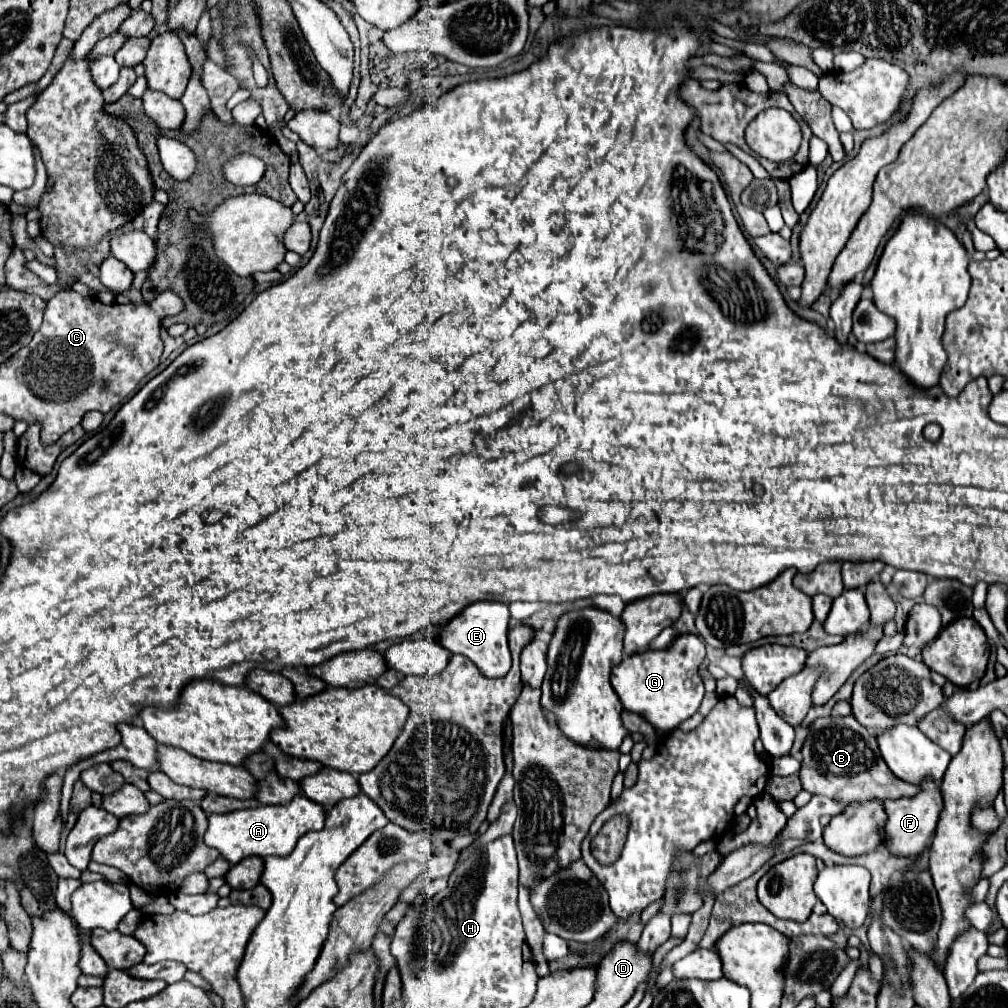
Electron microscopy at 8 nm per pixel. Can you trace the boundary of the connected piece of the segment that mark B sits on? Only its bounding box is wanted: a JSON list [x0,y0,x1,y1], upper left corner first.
[799,715,919,801]

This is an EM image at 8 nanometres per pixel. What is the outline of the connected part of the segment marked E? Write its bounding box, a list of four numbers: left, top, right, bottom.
[439,601,511,679]

